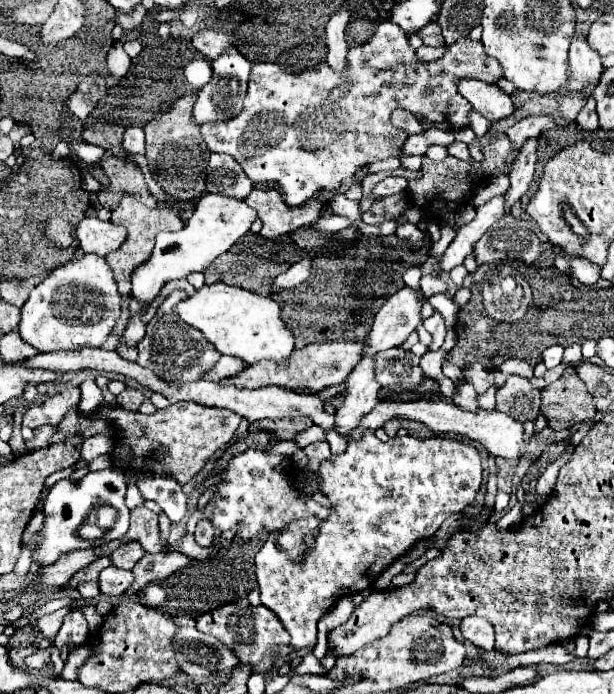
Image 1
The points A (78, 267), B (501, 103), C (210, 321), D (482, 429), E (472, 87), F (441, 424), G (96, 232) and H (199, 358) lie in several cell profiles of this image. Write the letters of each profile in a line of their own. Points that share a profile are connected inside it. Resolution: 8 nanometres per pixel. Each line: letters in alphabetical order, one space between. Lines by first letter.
A
B E
C
D F
G
H

